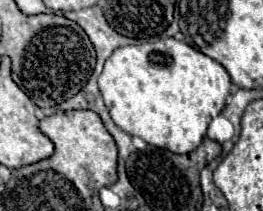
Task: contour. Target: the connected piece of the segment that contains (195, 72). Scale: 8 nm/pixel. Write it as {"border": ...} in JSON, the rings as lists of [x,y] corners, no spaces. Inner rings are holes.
{"border":[[[166,38],[114,50],[104,64],[104,70],[98,78],[98,86],[104,96],[106,108],[118,128],[122,128],[130,136],[146,140],[150,146],[164,148],[174,154],[188,154],[194,152],[204,140],[210,120],[224,110],[224,102],[230,94],[232,80],[224,66],[220,66],[216,60],[208,58],[200,50],[188,46],[186,42]]]}

